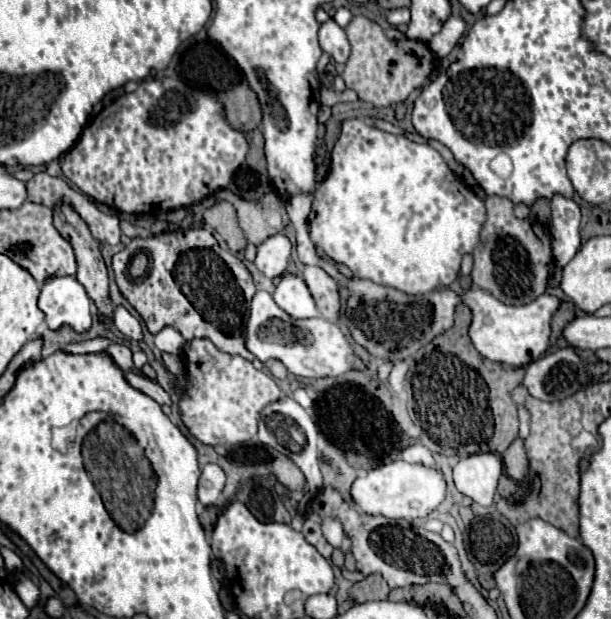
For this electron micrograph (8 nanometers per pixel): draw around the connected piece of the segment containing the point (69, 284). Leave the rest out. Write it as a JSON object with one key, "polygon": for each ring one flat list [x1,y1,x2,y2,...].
{"polygon":[[71,275,47,279,41,285,39,309,45,313,45,321,51,329,59,329,61,323,67,323,77,333,83,333,91,327,91,301,83,285]]}

